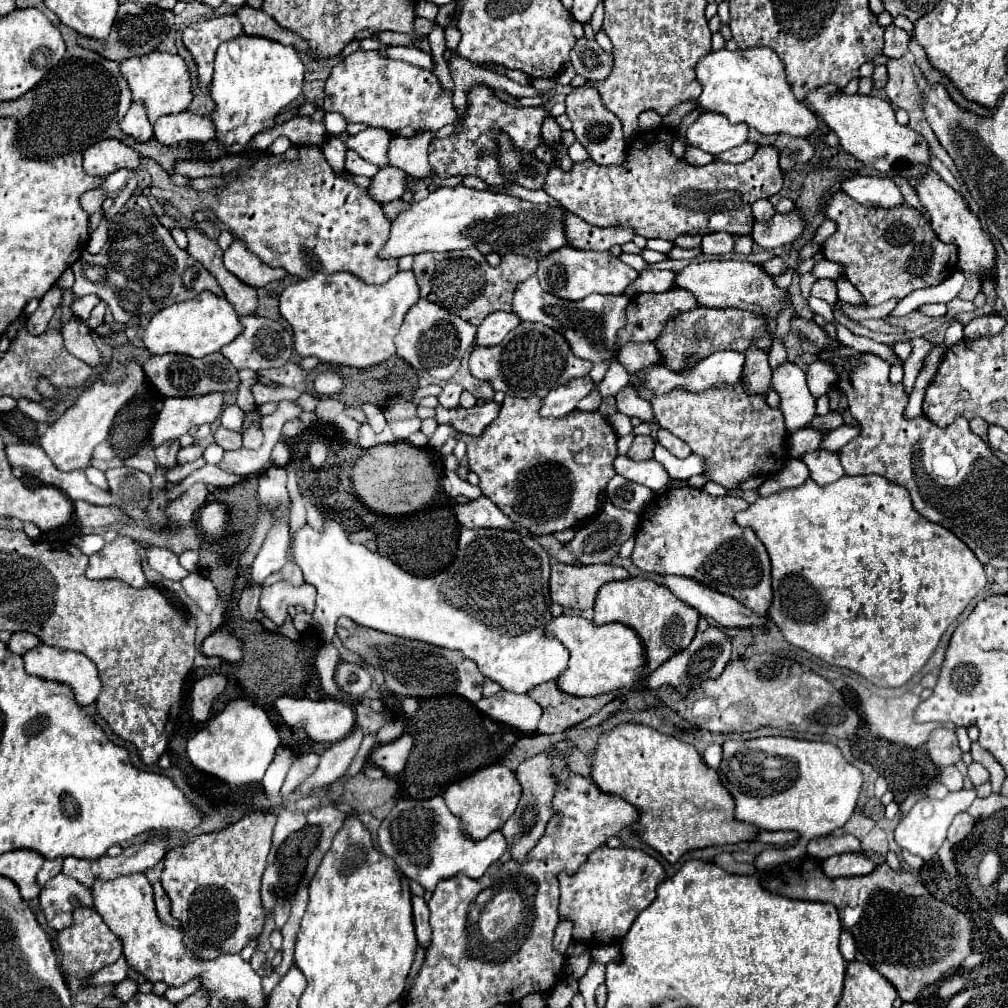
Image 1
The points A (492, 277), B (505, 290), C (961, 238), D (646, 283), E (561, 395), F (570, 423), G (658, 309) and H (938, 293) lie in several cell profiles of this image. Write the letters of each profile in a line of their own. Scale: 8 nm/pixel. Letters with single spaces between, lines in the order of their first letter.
A B
C
D
E
F
G
H

